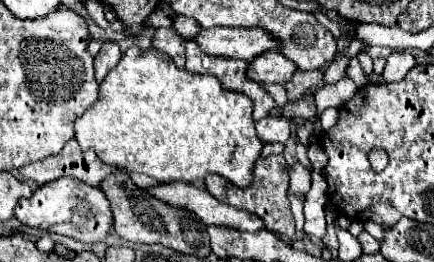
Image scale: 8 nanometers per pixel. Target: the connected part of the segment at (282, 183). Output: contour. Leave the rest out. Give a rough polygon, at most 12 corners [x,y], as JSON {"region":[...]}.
{"region":[[258,159],[254,179],[236,189],[208,175],[218,201],[254,213],[266,229],[292,237],[288,165]]}

